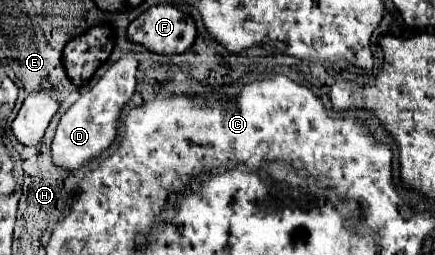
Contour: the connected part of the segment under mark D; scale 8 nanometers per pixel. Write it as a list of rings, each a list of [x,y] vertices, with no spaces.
[[[125,53],[119,61],[115,61],[105,75],[87,91],[83,93],[69,109],[67,113],[61,117],[53,143],[51,143],[51,155],[53,161],[63,167],[63,169],[77,169],[83,163],[87,163],[91,157],[101,155],[101,151],[105,151],[111,141],[115,139],[117,133],[117,123],[119,123],[119,115],[123,105],[131,99],[131,95],[135,93],[135,85],[137,85],[137,59],[135,53]]]

